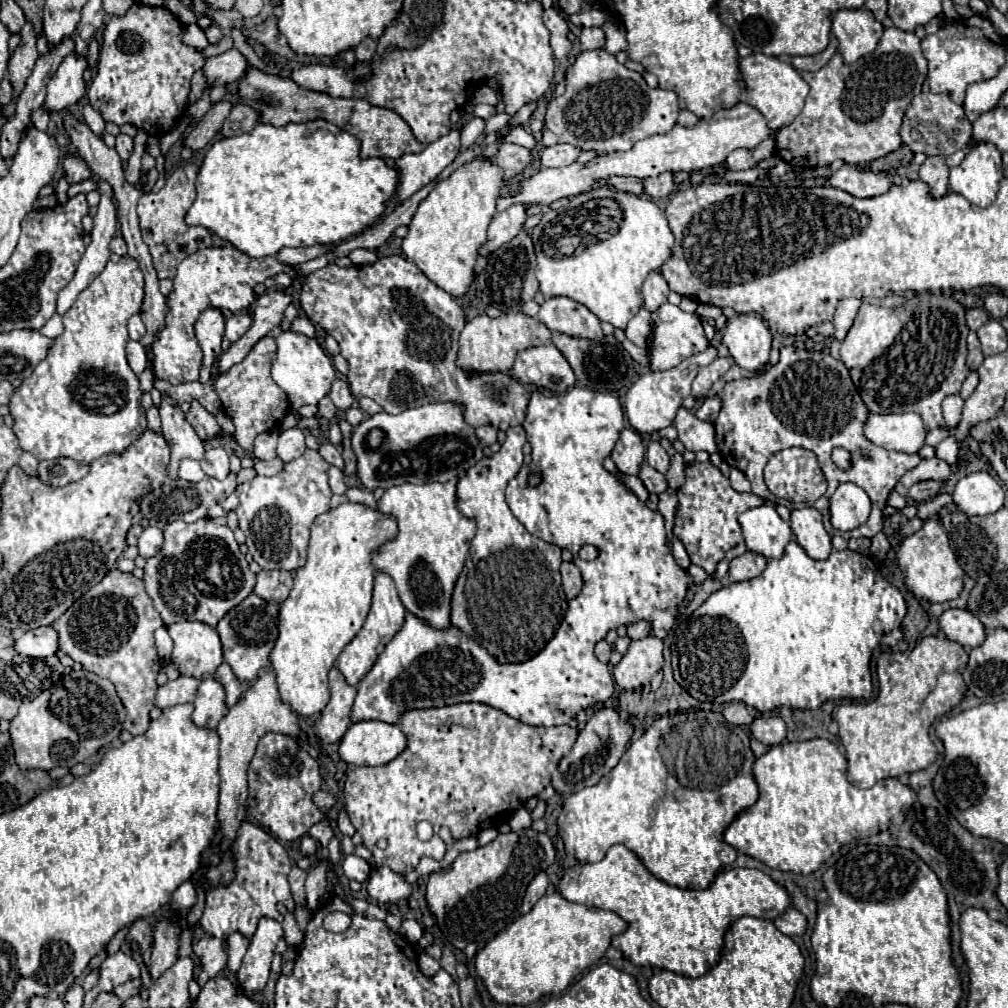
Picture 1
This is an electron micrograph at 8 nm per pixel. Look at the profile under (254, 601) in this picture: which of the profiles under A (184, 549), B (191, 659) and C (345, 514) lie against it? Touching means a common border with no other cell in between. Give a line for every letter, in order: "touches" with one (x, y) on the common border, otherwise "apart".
A: touches (232, 608)
B: touches (220, 643)
C: touches (276, 636)

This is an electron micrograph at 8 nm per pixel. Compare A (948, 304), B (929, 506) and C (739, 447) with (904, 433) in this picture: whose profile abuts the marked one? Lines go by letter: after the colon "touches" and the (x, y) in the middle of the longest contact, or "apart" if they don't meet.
A: touches (901, 413)
B: apart
C: touches (880, 446)

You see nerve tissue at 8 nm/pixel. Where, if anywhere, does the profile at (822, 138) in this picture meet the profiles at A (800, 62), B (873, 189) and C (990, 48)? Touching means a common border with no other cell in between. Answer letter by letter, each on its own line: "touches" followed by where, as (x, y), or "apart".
A: touches (821, 67)
B: touches (854, 164)
C: touches (925, 58)

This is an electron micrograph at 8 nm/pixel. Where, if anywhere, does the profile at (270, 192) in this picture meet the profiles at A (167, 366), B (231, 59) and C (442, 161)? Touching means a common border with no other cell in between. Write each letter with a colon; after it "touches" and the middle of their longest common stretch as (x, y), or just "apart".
A: touches (239, 249)
B: apart
C: touches (396, 182)

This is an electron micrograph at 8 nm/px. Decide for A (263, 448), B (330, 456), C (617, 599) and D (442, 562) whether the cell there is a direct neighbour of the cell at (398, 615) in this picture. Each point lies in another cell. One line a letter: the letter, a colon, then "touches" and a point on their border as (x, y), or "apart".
A: apart
B: apart
C: touches (382, 650)
D: touches (396, 588)

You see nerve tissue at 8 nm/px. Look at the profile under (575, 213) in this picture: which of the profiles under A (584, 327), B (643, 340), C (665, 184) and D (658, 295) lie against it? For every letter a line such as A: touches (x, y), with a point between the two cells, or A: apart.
A: touches (577, 301)
B: touches (631, 317)
C: touches (649, 197)
D: touches (642, 284)

